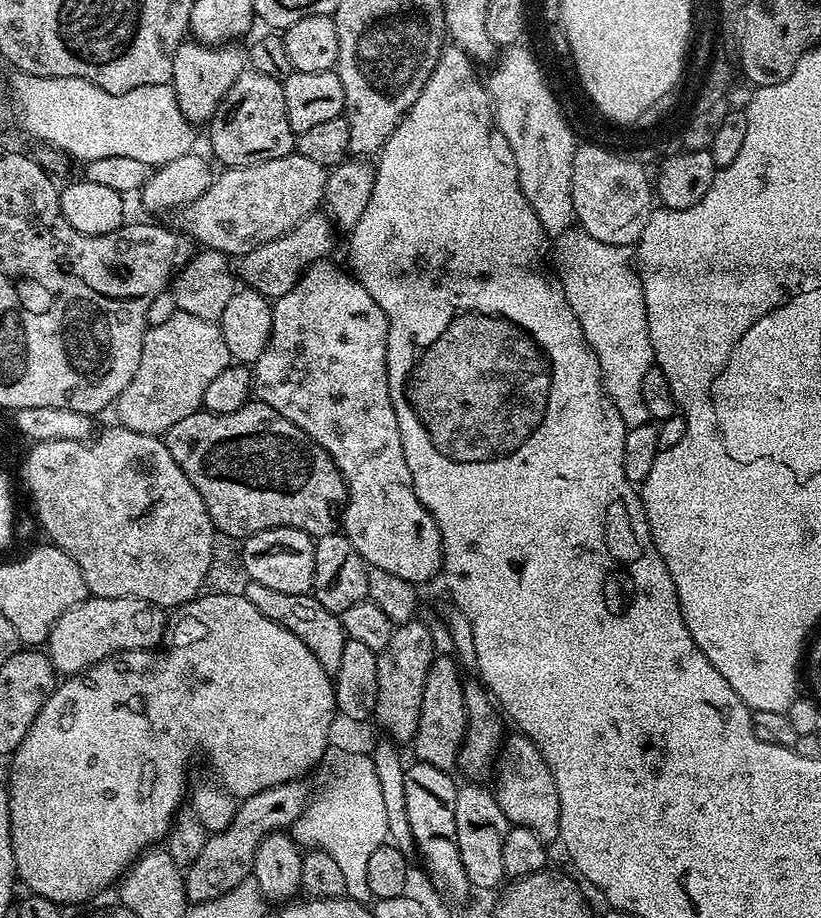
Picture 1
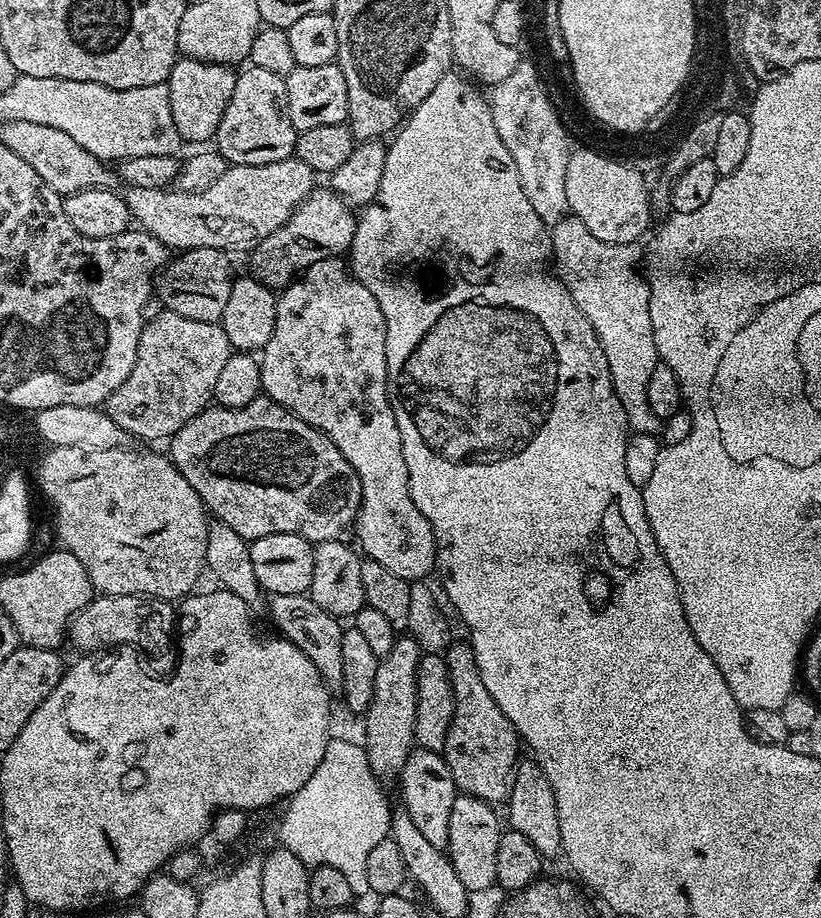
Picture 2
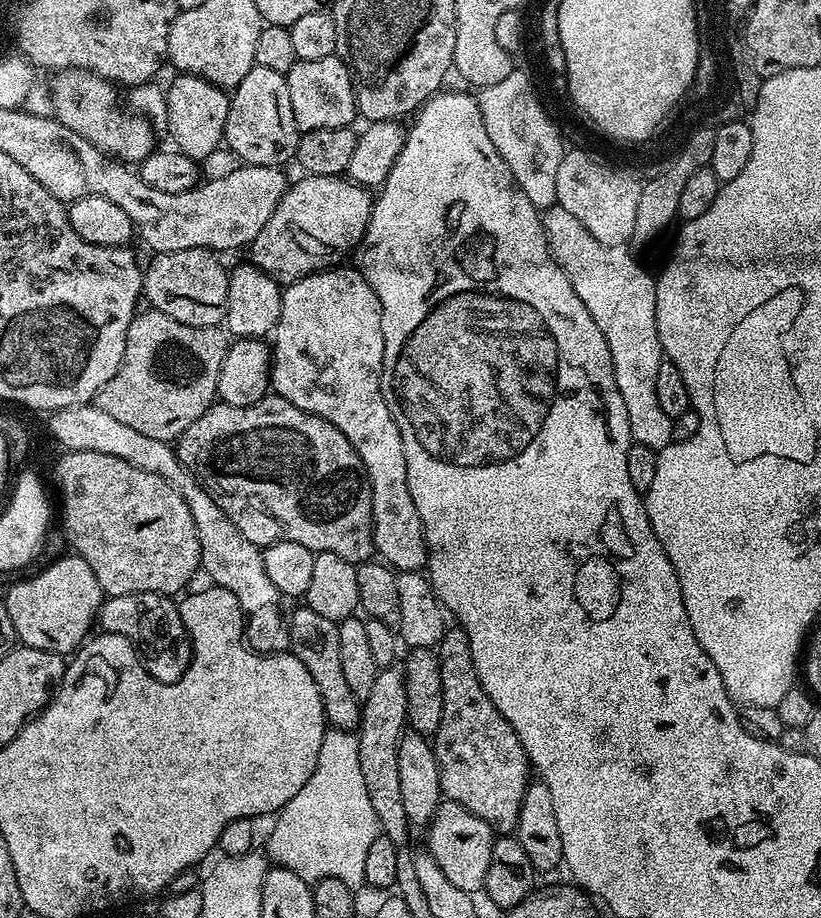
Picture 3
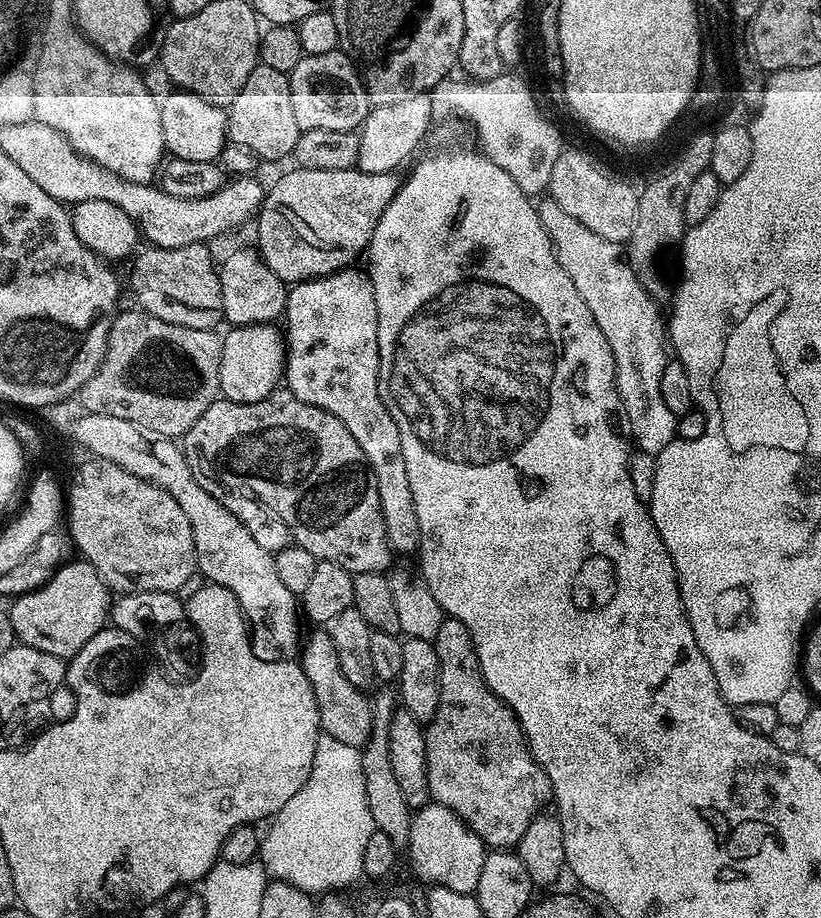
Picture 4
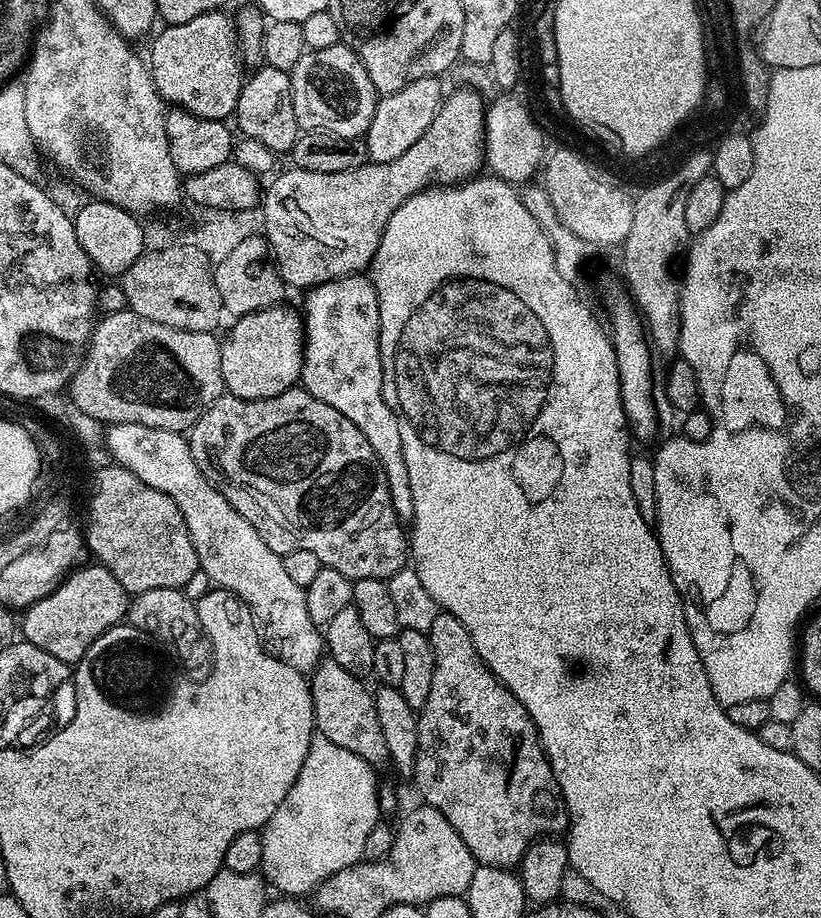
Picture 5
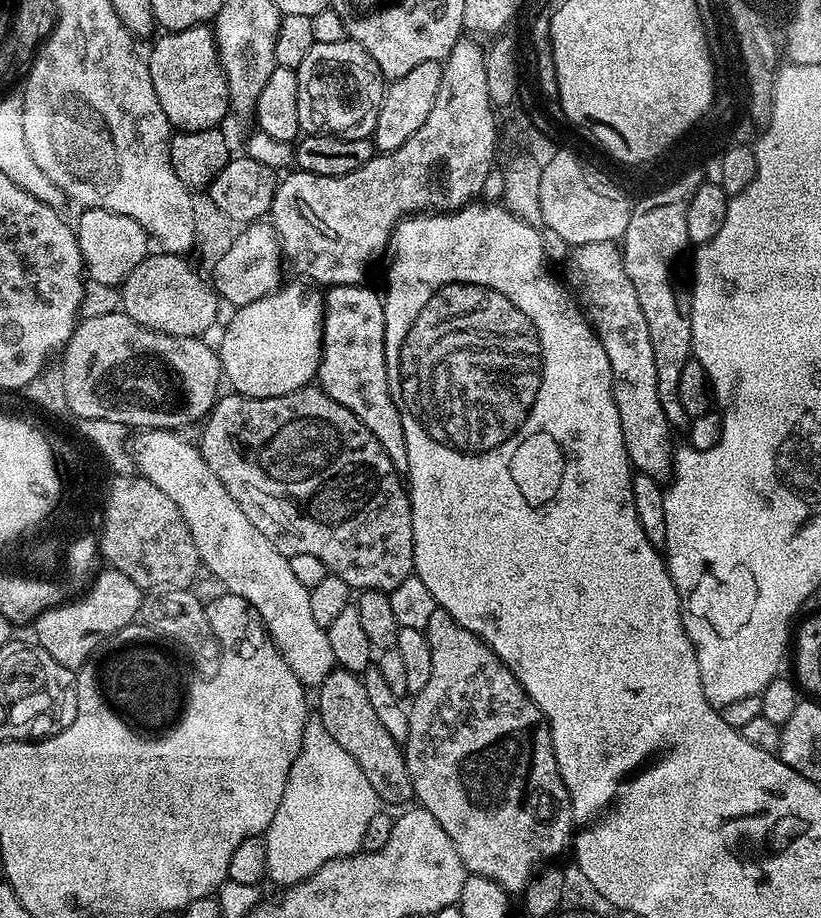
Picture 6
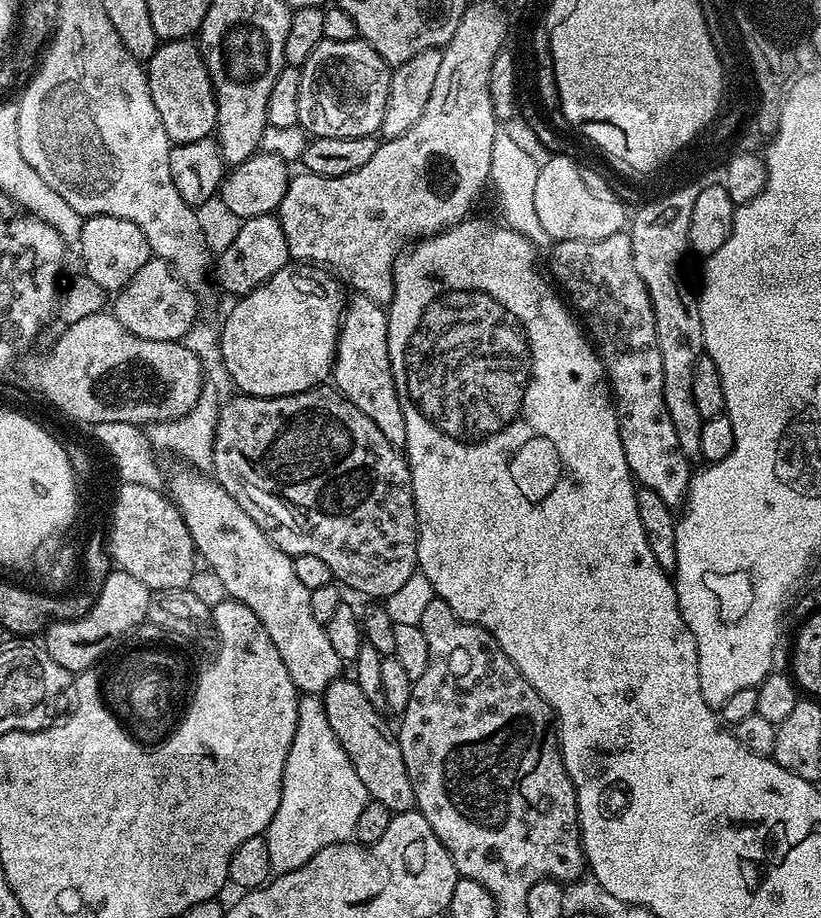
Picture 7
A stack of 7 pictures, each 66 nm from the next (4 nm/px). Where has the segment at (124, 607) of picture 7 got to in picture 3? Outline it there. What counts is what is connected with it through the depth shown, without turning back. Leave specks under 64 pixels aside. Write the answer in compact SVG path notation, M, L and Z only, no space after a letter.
M75 554L53 559L29 580L10 585L8 593L2 596L6 614L16 631L16 640L23 647L50 650L63 657L75 653L89 639L92 624L94 628L100 605L105 599L102 586L98 586L98 578L94 578L94 570L90 570L90 562Z

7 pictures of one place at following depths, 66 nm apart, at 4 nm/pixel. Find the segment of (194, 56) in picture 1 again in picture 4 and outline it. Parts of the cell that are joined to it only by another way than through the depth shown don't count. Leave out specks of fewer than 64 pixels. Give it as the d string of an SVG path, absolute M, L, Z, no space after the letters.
M172 90L168 97L160 100L160 117L162 118L162 138L167 155L172 158L186 158L186 162L216 162L228 139L228 114L221 105L211 104L193 92Z

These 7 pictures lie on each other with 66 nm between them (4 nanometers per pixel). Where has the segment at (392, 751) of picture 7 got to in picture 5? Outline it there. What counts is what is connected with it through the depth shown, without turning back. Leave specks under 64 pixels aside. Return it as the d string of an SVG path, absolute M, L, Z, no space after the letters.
M330 658L321 659L320 665L310 674L312 705L316 719L315 731L319 735L330 738L342 750L350 750L350 754L358 754L367 764L379 766L389 763L386 750L386 738L382 738L382 726L378 726L378 710L376 697L363 679L354 674L346 674L338 662Z

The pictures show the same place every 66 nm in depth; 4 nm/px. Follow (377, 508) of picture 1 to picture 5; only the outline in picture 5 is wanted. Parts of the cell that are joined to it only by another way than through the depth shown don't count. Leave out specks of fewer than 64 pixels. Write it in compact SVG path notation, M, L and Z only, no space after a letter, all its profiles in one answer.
M364 274L343 276L337 280L331 280L325 284L307 289L305 296L308 297L304 300L304 308L302 307L302 319L304 322L304 365L300 367L299 383L314 398L318 398L318 402L326 402L326 406L334 406L334 410L338 410L338 414L346 414L346 418L350 418L350 422L354 422L354 426L358 426L358 430L362 430L362 434L366 434L366 442L370 442L370 446L374 450L376 457L380 459L380 465L388 479L390 498L394 502L394 510L400 515L401 521L411 521L414 516L414 494L410 490L410 474L406 474L406 458L402 450L402 434L398 430L398 418L393 414L392 407L388 405L384 397L384 363L380 357L380 307L378 306L376 285Z

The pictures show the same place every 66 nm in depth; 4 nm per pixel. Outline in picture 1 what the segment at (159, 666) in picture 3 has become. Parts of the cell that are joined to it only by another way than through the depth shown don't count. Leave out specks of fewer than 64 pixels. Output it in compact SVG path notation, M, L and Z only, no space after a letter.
M92 596L82 601L78 606L66 610L58 622L50 630L46 641L46 655L52 667L61 677L75 676L77 672L83 672L92 664L104 660L107 656L115 656L117 652L135 652L137 650L152 650L156 643L163 641L166 636L166 612L165 609L151 604L145 600L139 600L133 596L126 598L102 598Z

